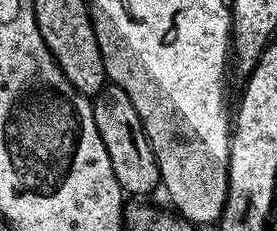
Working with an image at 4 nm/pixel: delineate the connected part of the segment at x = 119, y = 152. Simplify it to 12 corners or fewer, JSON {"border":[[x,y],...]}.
{"border":[[107,84],[94,119],[127,195],[162,177],[132,100]]}

